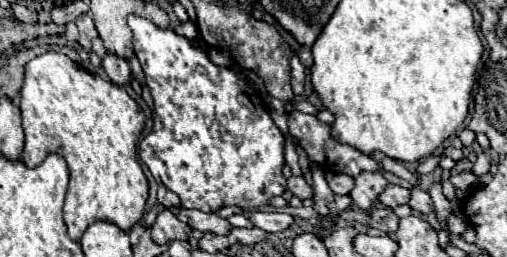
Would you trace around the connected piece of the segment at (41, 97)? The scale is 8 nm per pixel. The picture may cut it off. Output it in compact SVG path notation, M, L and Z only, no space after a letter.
M51 51L27 63L19 109L25 131L25 149L21 153L21 163L27 167L37 167L47 155L57 153L69 167L69 191L65 195L63 207L69 237L73 241L79 241L85 229L95 221L109 221L115 223L121 231L131 231L131 227L143 217L149 187L137 157L137 145L145 127L145 115L127 95L127 91L107 79L101 79L99 75L81 69L69 57Z

